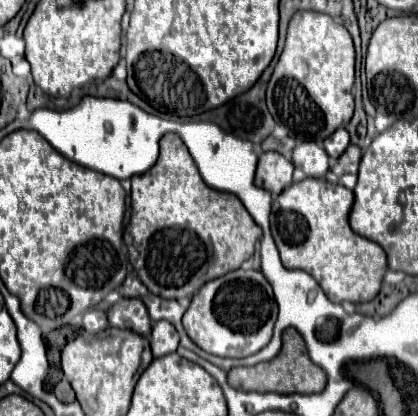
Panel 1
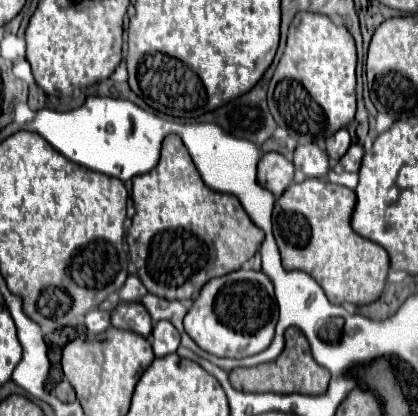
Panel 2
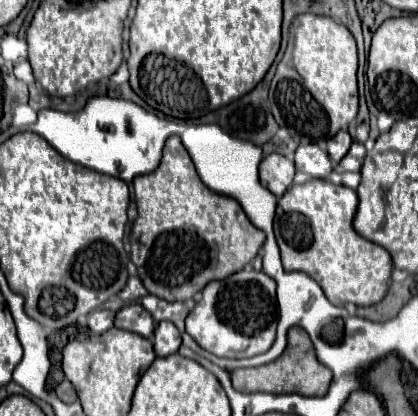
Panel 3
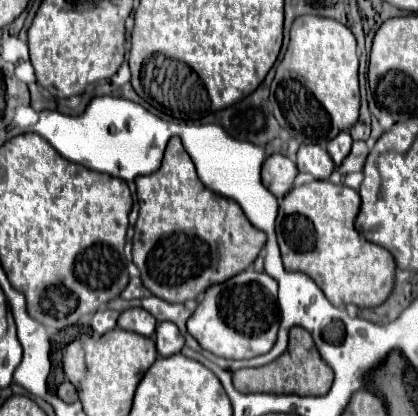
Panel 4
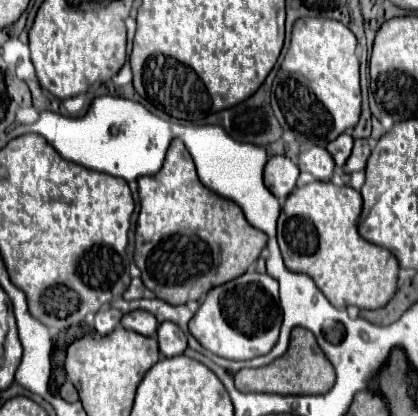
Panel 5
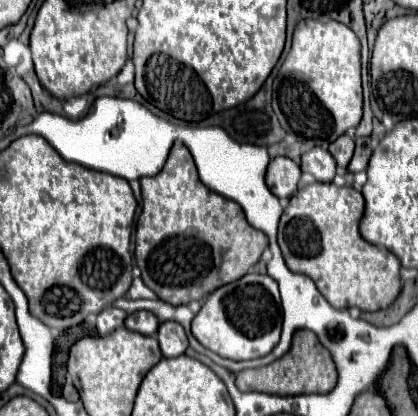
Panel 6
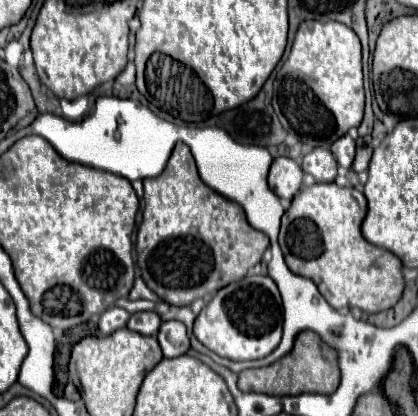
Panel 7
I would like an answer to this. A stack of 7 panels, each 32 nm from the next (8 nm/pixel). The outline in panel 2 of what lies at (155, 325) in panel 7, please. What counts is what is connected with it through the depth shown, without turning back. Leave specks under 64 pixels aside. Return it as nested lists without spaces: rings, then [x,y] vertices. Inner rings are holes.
[[[120,302],[112,310],[110,322],[114,328],[132,330],[132,332],[146,336],[146,338],[152,332],[152,318],[148,316],[148,310],[140,302]]]

